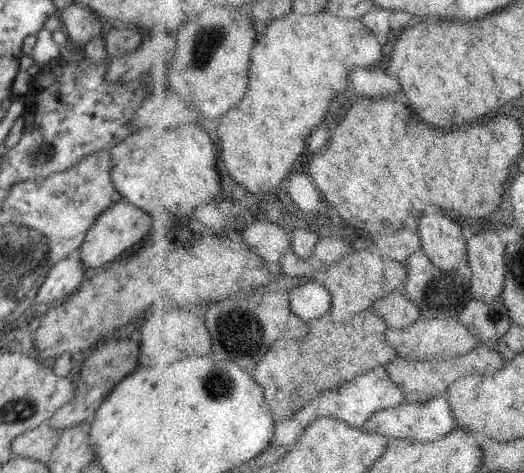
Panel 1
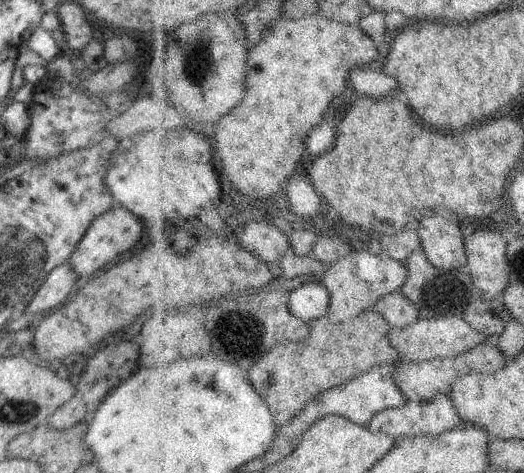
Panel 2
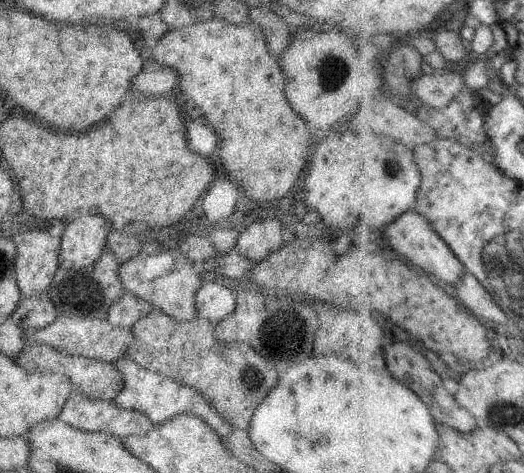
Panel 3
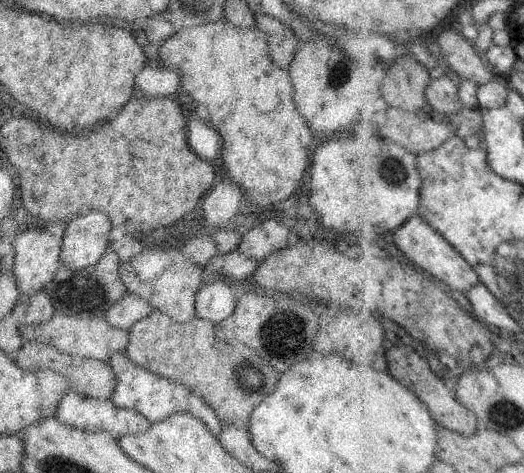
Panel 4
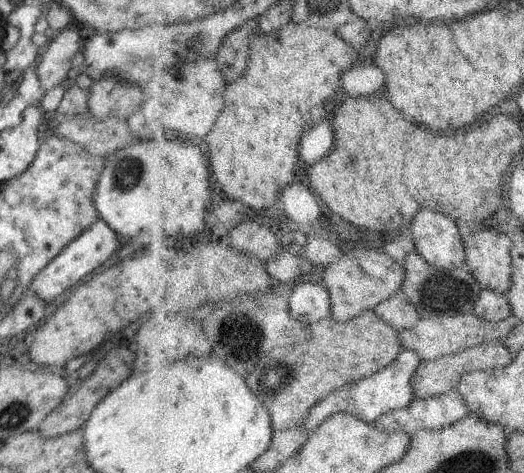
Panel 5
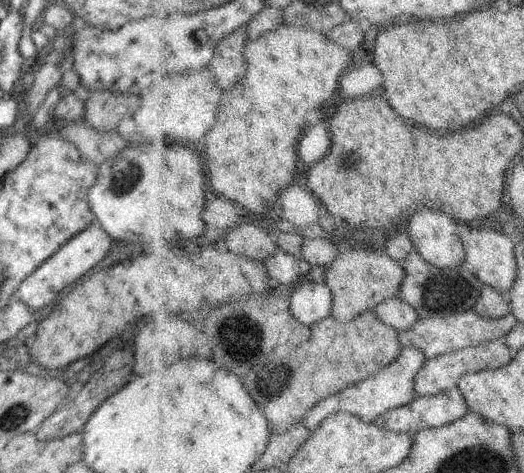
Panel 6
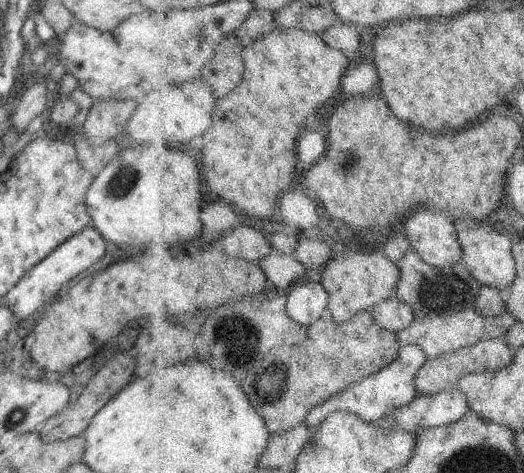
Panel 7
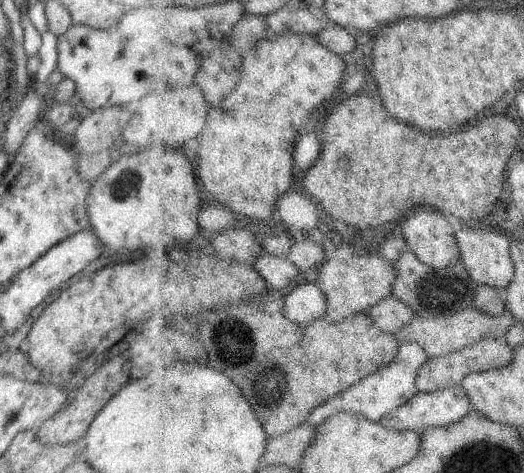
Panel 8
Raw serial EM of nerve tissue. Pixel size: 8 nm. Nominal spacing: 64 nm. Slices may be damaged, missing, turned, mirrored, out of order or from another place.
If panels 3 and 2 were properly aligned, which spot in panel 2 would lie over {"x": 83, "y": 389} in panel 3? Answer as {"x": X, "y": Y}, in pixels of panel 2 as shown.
{"x": 440, "y": 389}

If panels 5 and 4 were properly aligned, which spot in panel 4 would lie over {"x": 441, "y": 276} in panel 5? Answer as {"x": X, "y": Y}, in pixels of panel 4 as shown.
{"x": 82, "y": 276}

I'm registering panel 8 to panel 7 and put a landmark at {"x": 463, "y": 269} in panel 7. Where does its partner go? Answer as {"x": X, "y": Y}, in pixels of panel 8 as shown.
{"x": 463, "y": 269}

